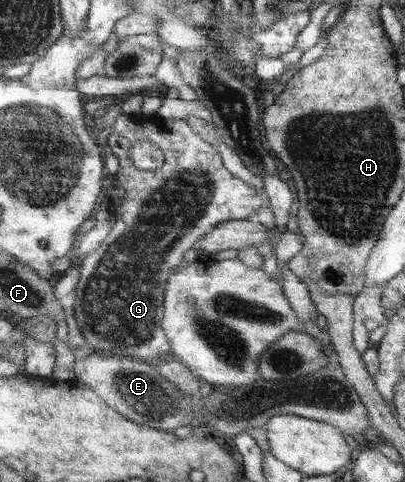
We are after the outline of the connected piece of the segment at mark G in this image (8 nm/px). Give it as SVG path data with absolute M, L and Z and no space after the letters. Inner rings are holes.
M121 114L115 119L115 123L112 125L112 130L107 141L108 147L112 150L112 153L116 156L119 161L119 169L116 175L116 183L124 189L124 194L120 199L120 202L116 205L116 224L113 231L109 234L109 237L105 239L105 242L101 244L101 248L91 252L85 260L82 261L82 268L80 270L80 283L76 289L76 299L74 304L74 317L77 317L77 324L81 329L82 335L84 336L87 347L95 347L95 349L103 349L103 351L113 351L113 353L119 353L119 355L128 355L135 358L141 358L149 361L149 359L162 359L167 358L172 351L172 343L168 338L168 335L163 329L161 319L165 316L165 290L169 282L169 277L172 277L174 271L181 265L185 264L185 253L189 249L194 249L197 244L204 239L206 235L211 233L219 224L225 221L237 221L249 219L251 215L257 213L261 207L267 206L272 212L272 205L270 197L266 193L259 194L255 189L251 188L251 185L244 183L241 179L235 177L221 160L221 155L216 151L216 146L209 144L195 131L193 127L183 119L166 120L156 115L140 116L139 118ZM138 141L152 141L158 145L158 148L165 156L165 163L156 170L144 170L138 168L134 159L130 156L132 145L138 143Z

